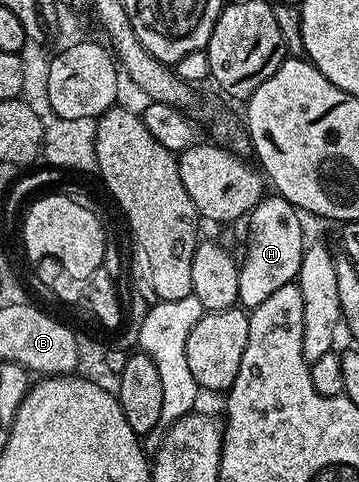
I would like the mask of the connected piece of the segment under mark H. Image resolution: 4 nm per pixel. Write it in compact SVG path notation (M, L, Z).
M278 194L262 197L261 202L247 216L247 248L238 270L238 303L247 310L258 307L276 289L290 285L297 277L305 254L302 215L287 199Z

